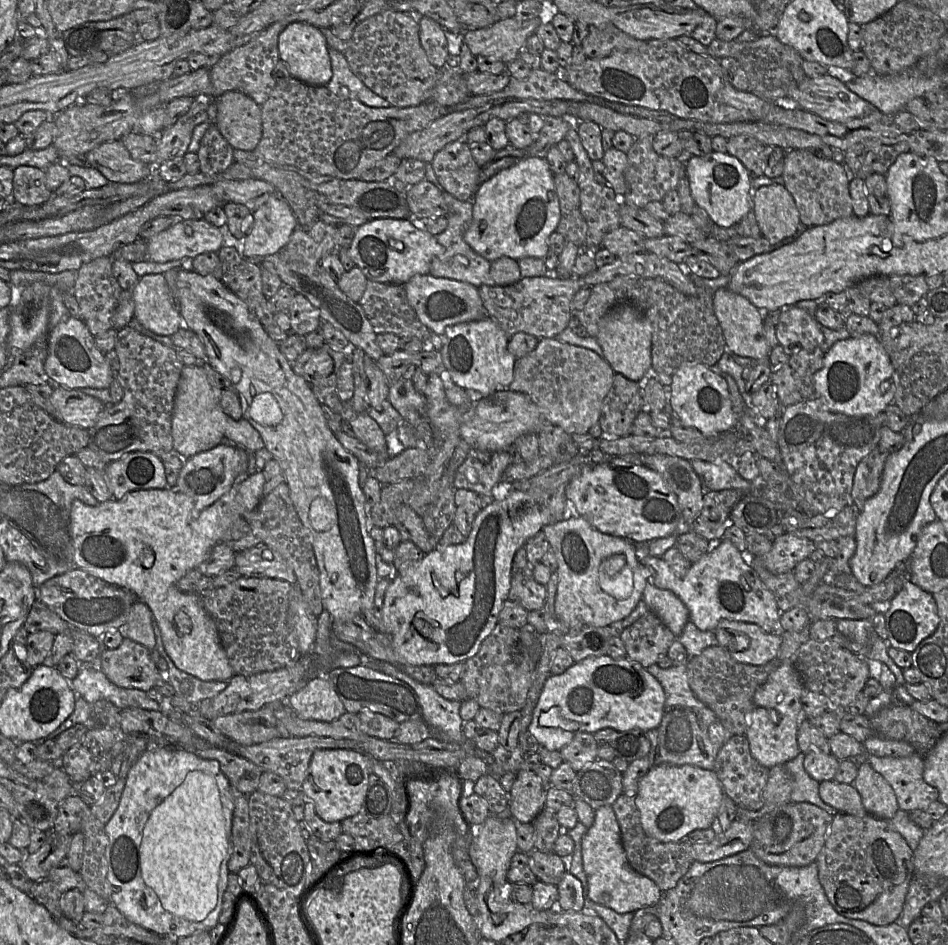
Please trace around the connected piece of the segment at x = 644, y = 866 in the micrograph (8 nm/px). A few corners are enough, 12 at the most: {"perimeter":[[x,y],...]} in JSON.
{"perimeter":[[635,797],[612,807],[630,866],[663,893],[694,862],[687,841],[662,842],[641,825]]}

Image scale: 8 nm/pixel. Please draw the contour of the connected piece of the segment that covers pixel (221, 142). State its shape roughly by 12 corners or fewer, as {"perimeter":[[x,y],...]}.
{"perimeter":[[211,124],[196,152],[200,172],[224,172],[234,148]]}

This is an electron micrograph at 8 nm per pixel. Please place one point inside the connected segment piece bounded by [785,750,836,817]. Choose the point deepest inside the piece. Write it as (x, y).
(804, 788)

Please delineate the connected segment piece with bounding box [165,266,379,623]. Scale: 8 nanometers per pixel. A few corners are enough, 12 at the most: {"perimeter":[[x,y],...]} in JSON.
{"perimeter":[[189,266],[184,327],[309,533],[324,610],[375,608],[360,464],[248,306]]}

